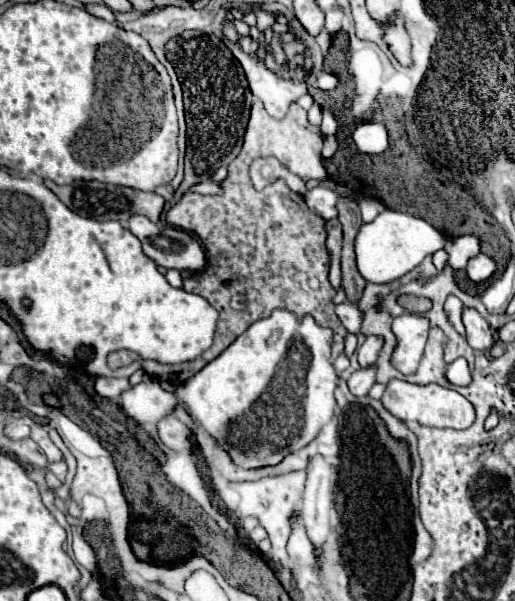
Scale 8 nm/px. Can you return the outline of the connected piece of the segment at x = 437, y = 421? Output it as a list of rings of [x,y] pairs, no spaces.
[[[391,379],[387,383],[387,389],[381,397],[383,407],[397,419],[401,421],[415,421],[425,427],[451,427],[451,429],[467,429],[475,421],[475,409],[473,405],[459,395],[453,389],[441,387],[441,385],[413,385],[407,381]]]

